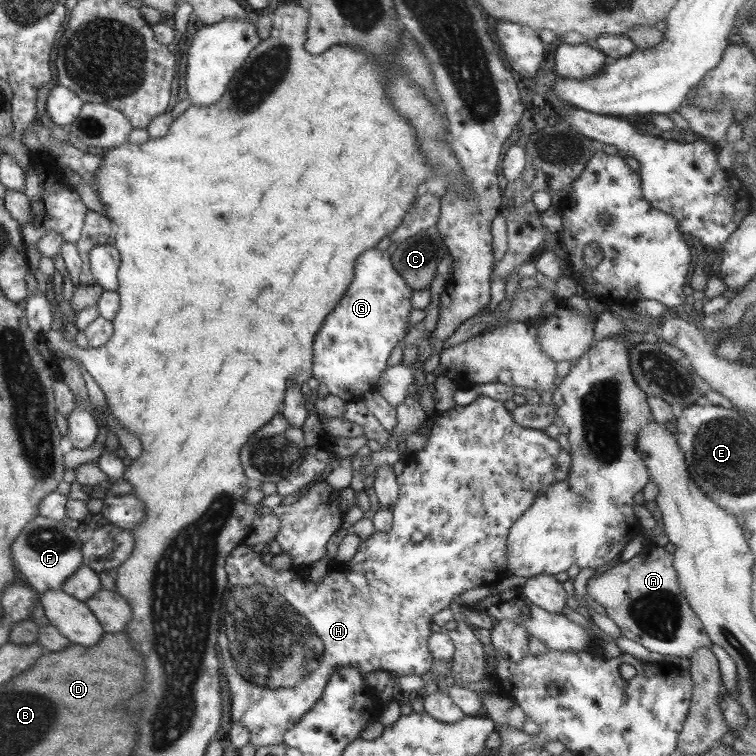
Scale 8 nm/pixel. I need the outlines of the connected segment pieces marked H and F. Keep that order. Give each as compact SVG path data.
M478 395L471 403L465 406L453 405L445 411L438 411L432 420L429 434L425 437L421 450L404 455L406 464L399 475L396 476L398 484L398 497L392 508L392 526L387 532L375 531L366 540L359 542L357 552L349 563L334 562L335 568L327 568L321 581L313 583L307 573L298 574L292 569L275 572L261 561L261 554L253 552L246 545L240 545L225 559L225 574L227 584L223 594L221 610L219 610L219 624L217 644L219 644L219 664L223 666L221 673L227 681L227 692L230 692L231 710L229 718L248 728L250 739L248 742L257 747L280 744L285 732L319 700L325 683L337 671L337 668L355 668L359 674L385 671L395 678L404 675L426 677L433 657L427 648L427 637L432 633L434 626L431 616L440 610L447 609L450 601L455 601L465 591L476 586L492 586L507 576L506 540L511 525L527 511L535 500L539 490L547 488L550 484L565 480L570 472L570 454L561 449L557 441L549 438L544 431L523 428L513 422L509 410L503 407L501 401L487 396Z
M37 515L15 538L11 547L14 570L19 571L39 593L60 591L62 584L82 566L81 551L75 530L67 528L61 520Z

